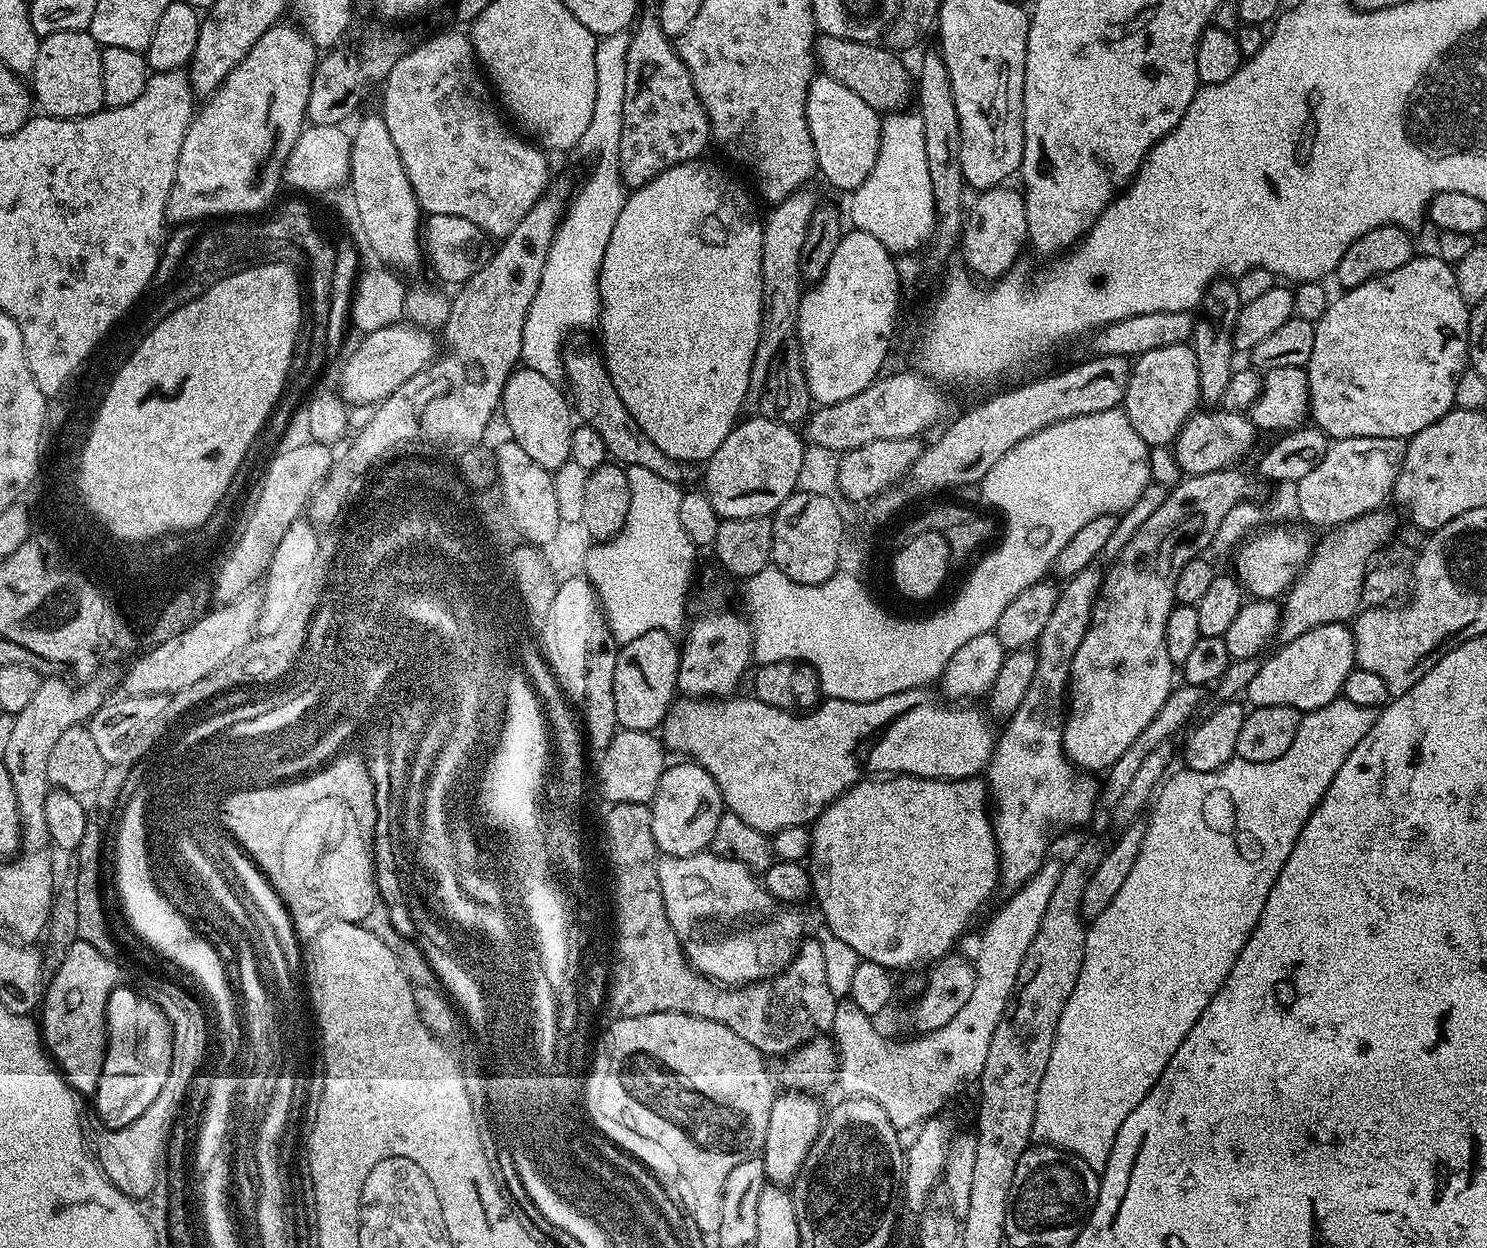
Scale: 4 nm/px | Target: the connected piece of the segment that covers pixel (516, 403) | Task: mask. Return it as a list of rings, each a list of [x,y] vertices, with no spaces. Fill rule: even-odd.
[[[520,366],[504,384],[502,416],[508,423],[511,439],[515,440],[538,466],[555,470],[570,458],[570,438],[574,427],[574,408],[569,397],[560,393],[561,385],[555,380],[538,374],[538,370]]]

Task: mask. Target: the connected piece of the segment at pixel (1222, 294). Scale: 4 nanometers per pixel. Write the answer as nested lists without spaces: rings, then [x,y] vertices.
[[[1228,278],[1215,280],[1204,292],[1204,297],[1200,299],[1198,315],[1192,326],[1190,343],[1194,350],[1194,358],[1198,358],[1198,386],[1200,387],[1200,399],[1205,405],[1219,405],[1226,394],[1226,385],[1230,383],[1234,371],[1232,335],[1234,334],[1234,322],[1240,313],[1240,305],[1235,283]]]

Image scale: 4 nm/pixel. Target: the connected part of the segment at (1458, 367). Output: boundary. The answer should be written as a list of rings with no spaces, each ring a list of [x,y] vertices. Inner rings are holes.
[[[1435,254],[1429,256],[1413,255],[1406,266],[1398,266],[1398,270],[1390,270],[1370,282],[1362,282],[1362,286],[1350,288],[1339,293],[1341,296],[1329,303],[1326,314],[1315,323],[1314,354],[1310,354],[1310,362],[1306,365],[1310,382],[1310,420],[1315,427],[1321,428],[1332,440],[1342,438],[1398,438],[1404,440],[1418,434],[1418,430],[1426,430],[1438,418],[1442,418],[1454,407],[1454,386],[1468,364],[1468,317],[1470,305],[1458,294],[1456,269],[1453,265],[1441,260]]]

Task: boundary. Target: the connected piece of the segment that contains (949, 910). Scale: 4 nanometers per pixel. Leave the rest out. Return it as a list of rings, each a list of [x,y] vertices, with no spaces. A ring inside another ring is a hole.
[[[888,774],[883,778],[858,781],[833,804],[829,804],[810,828],[812,896],[820,903],[820,912],[824,915],[823,923],[851,949],[856,950],[861,960],[878,962],[878,966],[886,966],[890,970],[912,968],[915,964],[924,964],[927,960],[935,962],[949,955],[955,949],[952,947],[959,942],[960,935],[971,926],[976,912],[983,910],[984,903],[1000,884],[1000,851],[996,849],[996,833],[990,819],[989,804],[990,788],[980,776],[967,776],[964,780],[931,780],[921,776]]]

